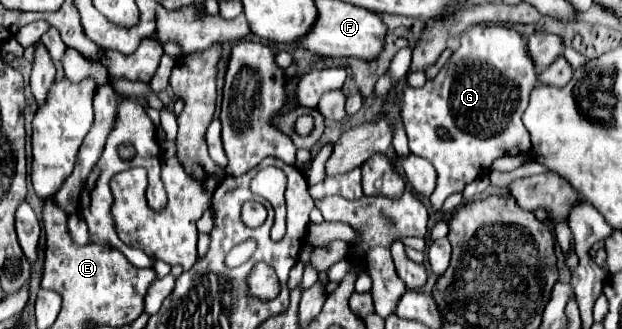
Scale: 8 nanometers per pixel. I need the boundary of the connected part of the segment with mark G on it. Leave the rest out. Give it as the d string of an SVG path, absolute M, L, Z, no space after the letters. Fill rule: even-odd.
M479 24L469 27L469 29L463 33L459 49L453 53L451 61L441 69L441 73L439 73L433 81L427 81L427 83L425 83L423 87L419 87L419 89L415 89L415 87L407 87L407 89L405 89L401 117L403 117L405 133L407 133L407 137L409 137L409 149L411 149L413 155L419 155L419 157L429 159L429 161L435 165L437 175L439 175L439 179L437 179L437 187L435 187L435 191L433 191L431 197L429 197L429 201L431 201L431 209L433 209L433 211L439 211L441 205L443 205L443 201L445 201L451 193L461 193L463 187L465 187L467 183L475 181L479 175L485 175L485 171L491 169L491 165L493 165L493 161L495 161L497 157L501 157L501 155L517 155L517 153L523 153L523 151L529 149L529 131L525 129L525 125L523 125L523 121L521 121L521 115L523 115L523 111L525 111L527 105L529 105L529 93L535 89L535 85L537 85L537 71L535 71L535 63L533 63L529 51L527 51L527 39L525 39L519 31L509 29L509 27L504 25ZM437 127L445 127L445 129L449 129L451 139L447 139L447 141L439 139L439 135L437 135Z

